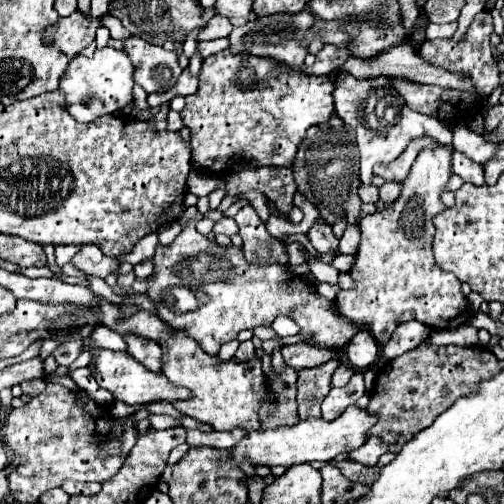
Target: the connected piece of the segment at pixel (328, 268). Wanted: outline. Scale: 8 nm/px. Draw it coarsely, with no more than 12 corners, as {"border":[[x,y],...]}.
{"border":[[313,255],[307,263],[317,281],[337,285],[337,271],[333,265],[321,265]]}

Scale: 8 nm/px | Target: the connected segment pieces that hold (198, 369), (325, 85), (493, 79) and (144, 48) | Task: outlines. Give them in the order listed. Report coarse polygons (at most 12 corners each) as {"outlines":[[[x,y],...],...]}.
{"outlines":[[[177,329],[163,373],[191,391],[177,411],[217,431],[259,429],[259,357],[207,355]],[[209,55],[185,97],[193,163],[291,167],[333,115],[327,75]],[[481,11],[465,41],[425,41],[419,55],[435,67],[473,77],[489,95],[499,87],[489,35],[493,17]],[[135,35],[123,45],[147,95],[167,91],[183,69],[173,51]]]}

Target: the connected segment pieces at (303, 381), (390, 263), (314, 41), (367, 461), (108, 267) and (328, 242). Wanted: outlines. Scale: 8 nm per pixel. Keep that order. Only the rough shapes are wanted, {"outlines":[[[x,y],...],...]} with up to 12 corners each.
{"outlines":[[[339,361],[299,371],[299,417],[321,417]],[[453,145],[417,155],[399,199],[359,221],[337,309],[381,345],[409,309],[471,319],[433,259]],[[317,19],[301,43],[317,55],[323,45],[347,47],[337,21]],[[381,437],[367,443],[349,457],[357,463],[375,467],[379,457],[389,451]],[[83,245],[73,265],[85,275],[107,277],[119,271],[119,259],[99,247]],[[313,225],[307,239],[319,253],[339,253],[329,225]]]}

